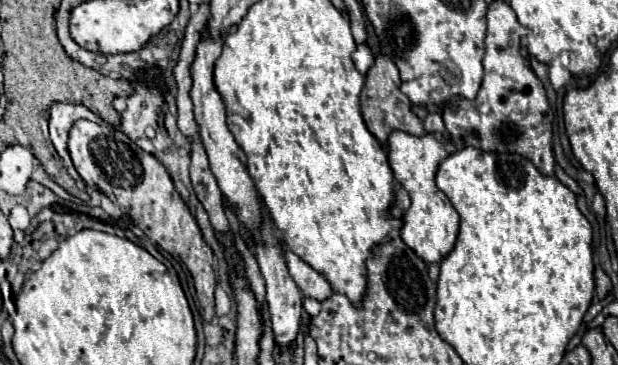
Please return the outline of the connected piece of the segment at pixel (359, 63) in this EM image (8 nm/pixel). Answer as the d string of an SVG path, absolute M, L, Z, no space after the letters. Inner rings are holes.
M358 44L356 50L354 50L354 56L352 56L356 68L366 74L366 70L374 64L374 56L372 56L372 50L368 48L368 44Z

